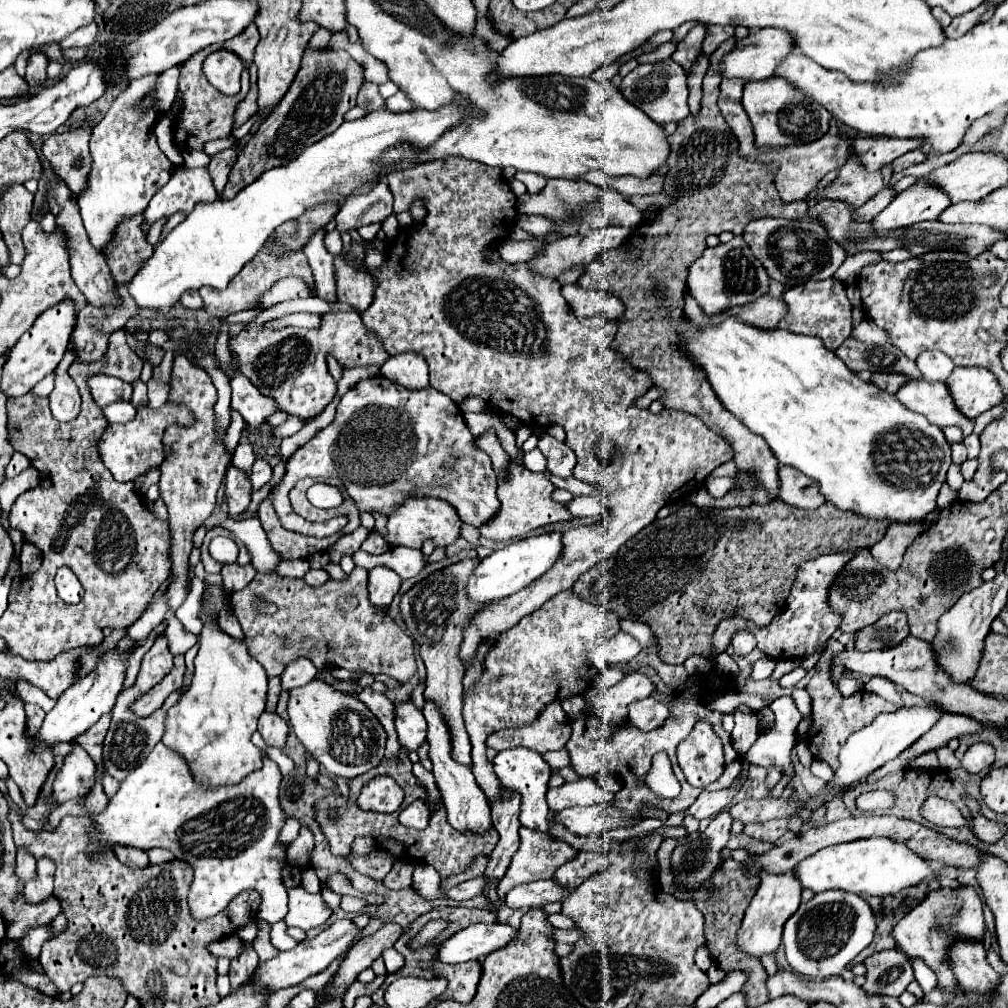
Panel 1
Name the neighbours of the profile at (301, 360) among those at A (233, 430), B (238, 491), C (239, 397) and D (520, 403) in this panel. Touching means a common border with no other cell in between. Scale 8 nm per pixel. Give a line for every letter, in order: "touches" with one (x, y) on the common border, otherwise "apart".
A: apart
B: apart
C: touches (253, 383)
D: touches (374, 335)

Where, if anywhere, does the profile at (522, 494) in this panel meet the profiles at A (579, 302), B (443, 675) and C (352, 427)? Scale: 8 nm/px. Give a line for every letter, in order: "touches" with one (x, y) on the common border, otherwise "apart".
A: apart
B: apart
C: touches (498, 505)

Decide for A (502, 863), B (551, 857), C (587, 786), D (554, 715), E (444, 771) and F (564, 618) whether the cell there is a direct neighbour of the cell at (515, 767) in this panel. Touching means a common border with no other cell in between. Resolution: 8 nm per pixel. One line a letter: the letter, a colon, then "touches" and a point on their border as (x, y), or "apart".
A: touches (521, 802)
B: touches (535, 830)
C: touches (545, 800)
D: touches (522, 747)
E: apart
F: touches (496, 776)

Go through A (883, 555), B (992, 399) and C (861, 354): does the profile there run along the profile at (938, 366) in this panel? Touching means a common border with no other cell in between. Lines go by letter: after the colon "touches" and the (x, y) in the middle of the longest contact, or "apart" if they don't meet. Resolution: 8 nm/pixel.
A: apart
B: touches (950, 374)
C: touches (918, 368)

